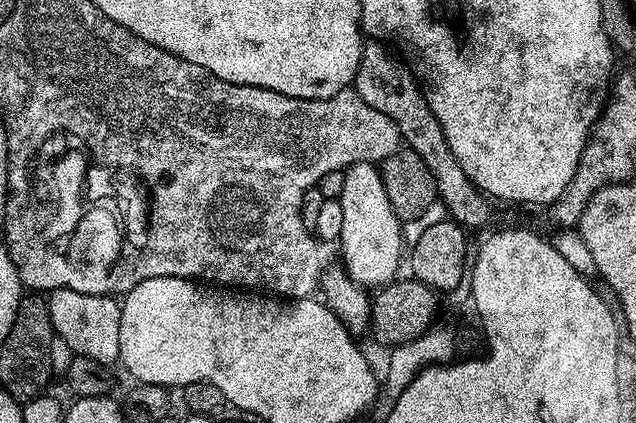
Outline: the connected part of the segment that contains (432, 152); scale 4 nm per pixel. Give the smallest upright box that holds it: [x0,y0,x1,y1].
[356,43,492,230]

